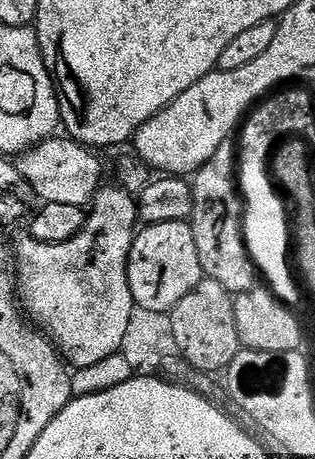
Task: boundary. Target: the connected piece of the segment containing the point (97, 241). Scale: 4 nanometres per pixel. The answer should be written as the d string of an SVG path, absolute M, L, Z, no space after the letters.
M102 186L94 196L84 226L71 240L40 244L25 238L18 248L16 244L16 299L23 313L57 345L63 361L71 369L92 366L121 353L124 334L136 309L126 267L139 224L137 199L123 188Z

